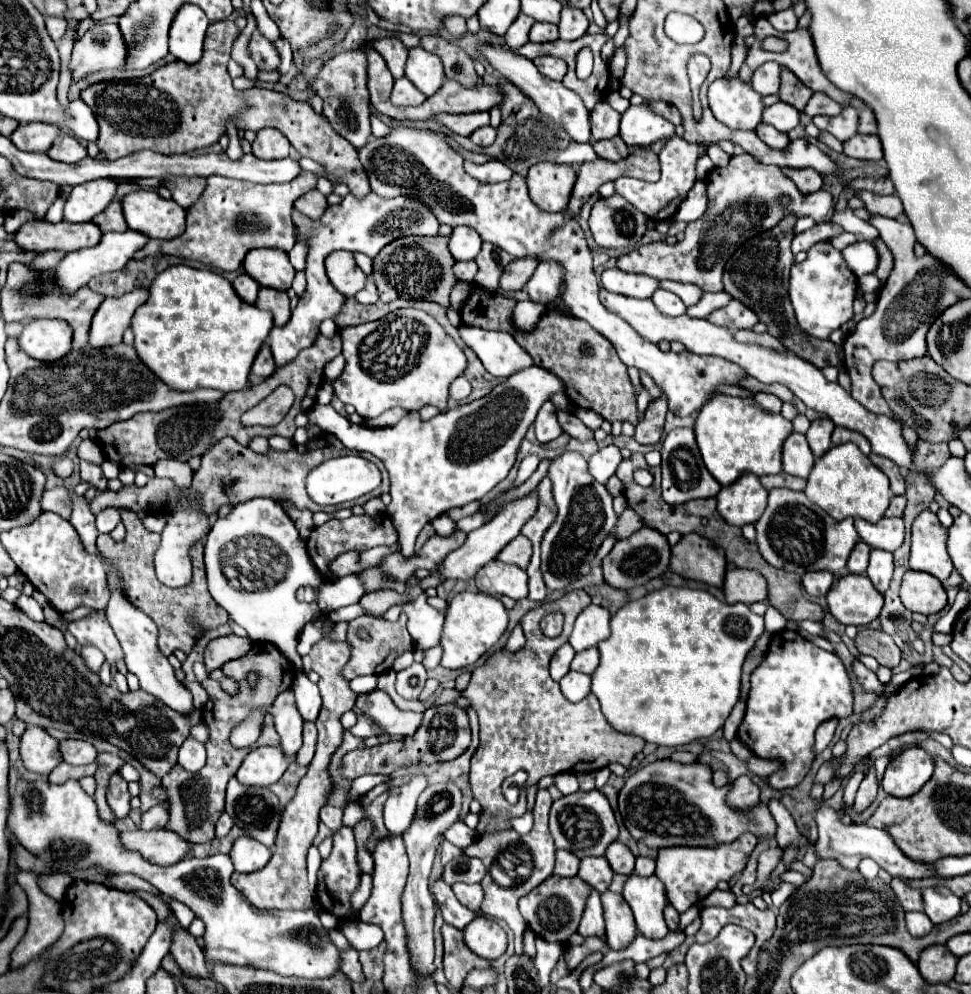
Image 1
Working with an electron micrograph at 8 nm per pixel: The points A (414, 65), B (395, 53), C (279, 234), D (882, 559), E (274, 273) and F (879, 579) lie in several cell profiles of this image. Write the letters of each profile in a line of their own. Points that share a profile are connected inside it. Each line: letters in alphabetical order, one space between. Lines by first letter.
A
B
C
D F
E

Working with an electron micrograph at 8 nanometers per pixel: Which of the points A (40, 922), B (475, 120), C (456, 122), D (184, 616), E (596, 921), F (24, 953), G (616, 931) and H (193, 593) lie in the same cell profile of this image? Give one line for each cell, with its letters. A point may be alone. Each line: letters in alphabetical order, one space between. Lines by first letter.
A F
B C
D H
E
G

